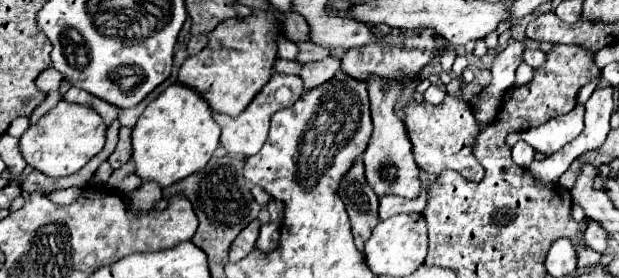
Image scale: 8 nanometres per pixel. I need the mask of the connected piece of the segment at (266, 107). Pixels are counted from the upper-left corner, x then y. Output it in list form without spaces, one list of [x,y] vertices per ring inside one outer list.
[[[274,74],[272,80],[266,84],[264,90],[260,90],[260,94],[256,94],[256,98],[250,102],[250,106],[240,114],[240,116],[226,116],[226,114],[216,114],[214,120],[220,124],[222,128],[222,136],[220,142],[226,148],[226,152],[230,156],[238,156],[238,158],[248,158],[252,154],[256,154],[268,136],[270,130],[270,118],[274,112],[284,110],[288,106],[292,106],[300,94],[304,92],[304,84],[300,76],[292,76],[292,74]]]

